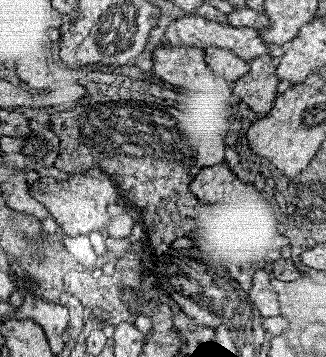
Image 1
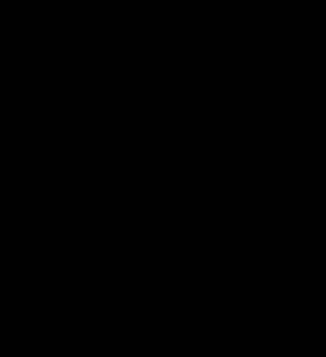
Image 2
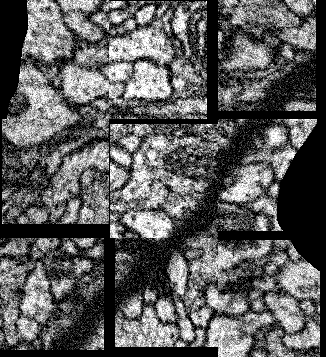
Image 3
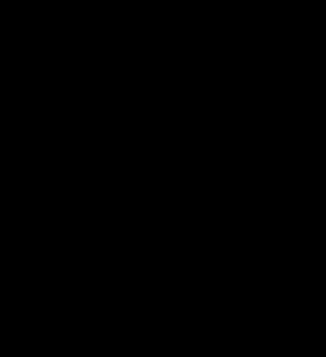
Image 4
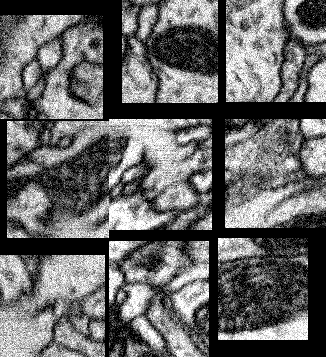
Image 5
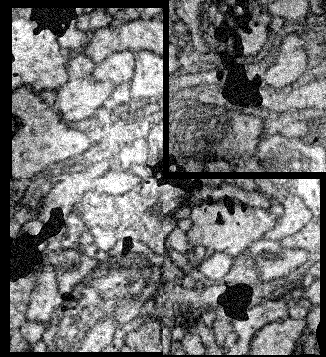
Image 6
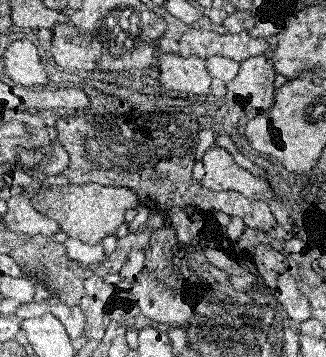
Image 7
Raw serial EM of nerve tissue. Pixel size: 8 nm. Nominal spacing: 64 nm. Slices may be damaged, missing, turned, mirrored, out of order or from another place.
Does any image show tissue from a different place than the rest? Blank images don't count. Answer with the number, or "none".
5

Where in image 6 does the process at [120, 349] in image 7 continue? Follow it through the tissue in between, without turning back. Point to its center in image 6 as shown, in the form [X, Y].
[192, 345]

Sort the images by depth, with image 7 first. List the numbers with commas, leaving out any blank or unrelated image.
7, 1, 6, 3

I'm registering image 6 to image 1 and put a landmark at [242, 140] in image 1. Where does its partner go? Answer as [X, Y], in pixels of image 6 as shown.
[100, 150]

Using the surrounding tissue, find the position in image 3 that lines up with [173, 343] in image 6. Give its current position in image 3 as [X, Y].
[147, 309]

